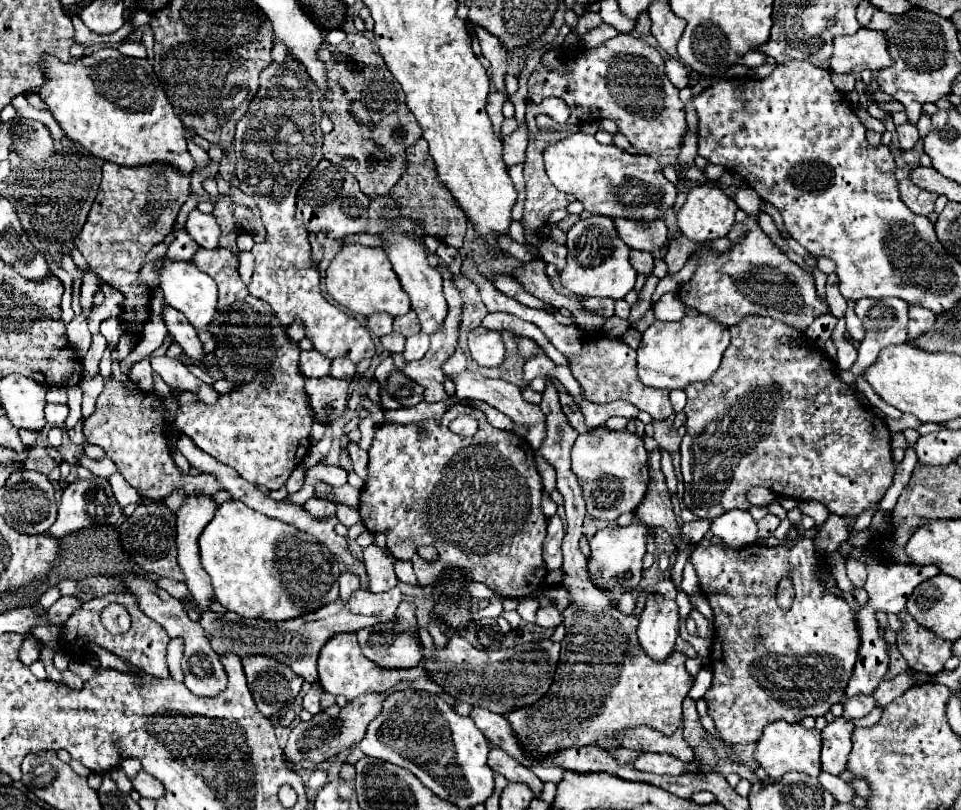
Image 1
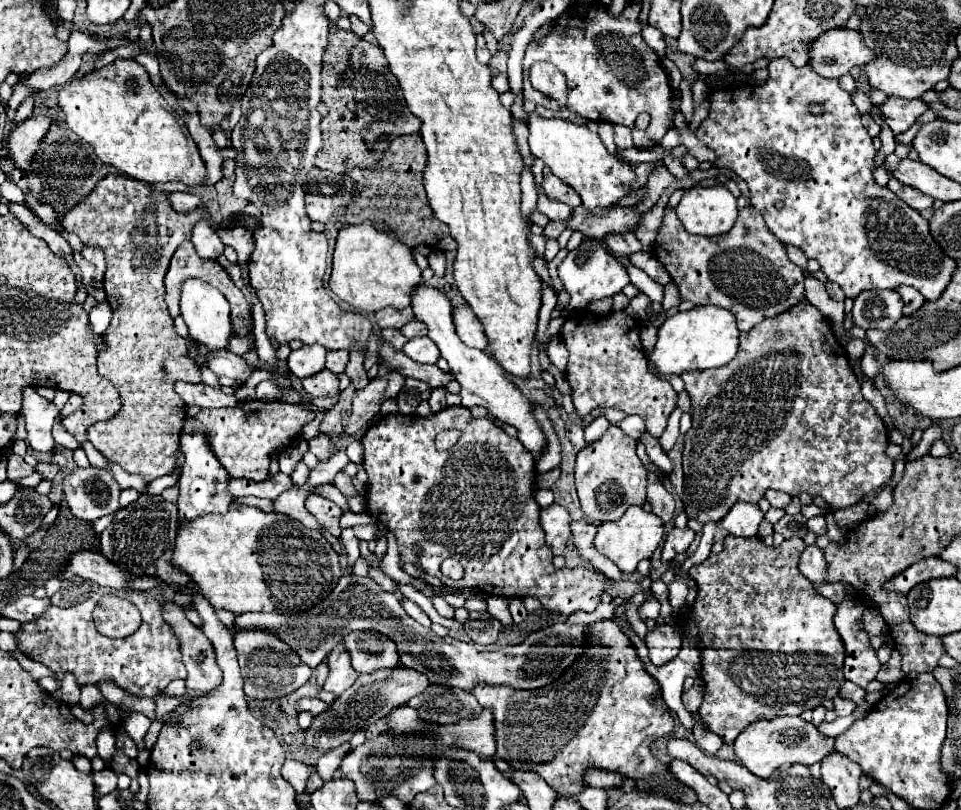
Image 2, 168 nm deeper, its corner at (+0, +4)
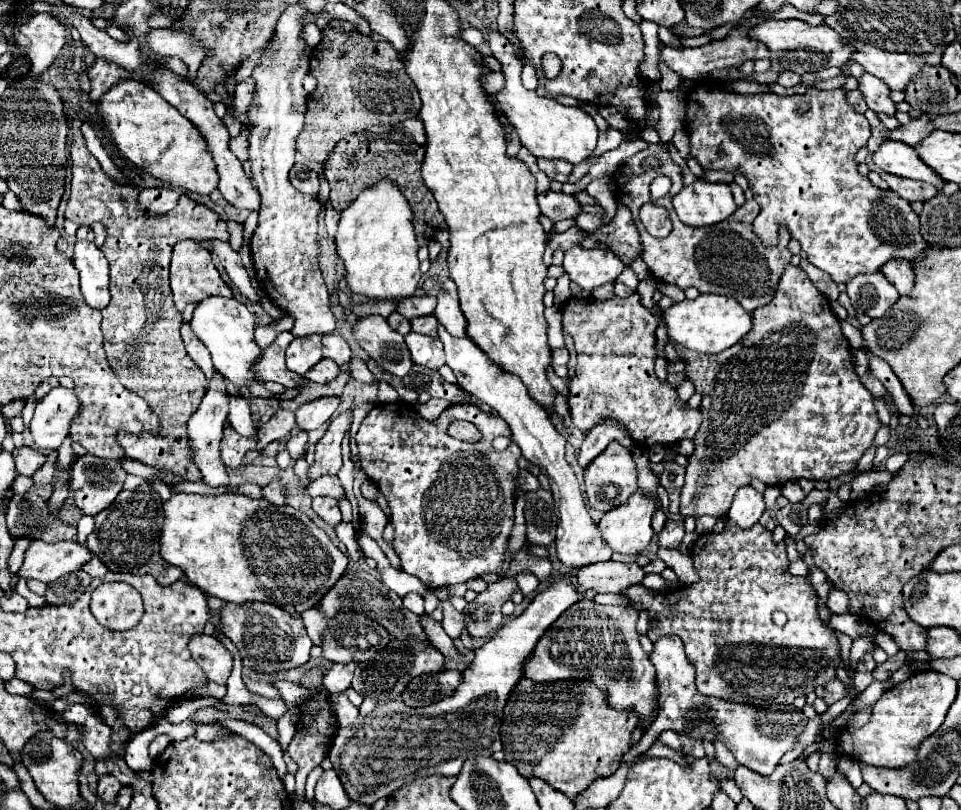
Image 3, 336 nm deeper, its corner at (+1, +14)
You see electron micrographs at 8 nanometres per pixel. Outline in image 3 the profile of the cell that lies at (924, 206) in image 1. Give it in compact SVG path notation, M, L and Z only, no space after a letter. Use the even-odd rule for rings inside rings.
M881 173L881 177L887 181L889 189L899 193L899 197L903 197L909 203L927 201L939 193L937 187L923 183L923 181L913 181L913 179L905 179L905 177L897 177L897 175L887 175L887 173Z

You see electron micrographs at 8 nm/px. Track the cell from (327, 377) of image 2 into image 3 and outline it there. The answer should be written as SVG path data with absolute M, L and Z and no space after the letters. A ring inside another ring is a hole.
M321 359L313 369L309 369L305 373L307 379L321 383L321 385L331 383L337 375L339 375L339 365L335 365L335 361L331 361L331 359Z

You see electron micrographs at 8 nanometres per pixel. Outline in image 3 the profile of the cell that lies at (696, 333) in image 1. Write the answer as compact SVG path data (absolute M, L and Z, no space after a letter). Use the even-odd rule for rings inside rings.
M699 295L697 299L673 303L669 309L663 311L667 337L677 345L697 351L697 353L721 353L735 345L749 329L751 329L751 315L731 297L723 295Z

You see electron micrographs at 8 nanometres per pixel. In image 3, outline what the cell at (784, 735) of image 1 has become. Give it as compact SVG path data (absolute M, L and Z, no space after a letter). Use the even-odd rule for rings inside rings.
M677 635L659 637L659 641L655 641L653 645L649 659L657 669L657 683L661 691L659 715L649 725L649 729L645 729L641 741L623 756L621 763L633 763L637 755L645 753L653 745L661 731L673 729L677 733L685 731L687 735L699 741L719 739L731 749L739 765L749 767L751 771L761 775L771 775L779 759L797 743L799 735L807 727L807 717L803 715L801 709L793 705L773 705L773 707L749 707L739 703L711 705L711 697L703 697L695 687L695 669L687 661L683 641Z

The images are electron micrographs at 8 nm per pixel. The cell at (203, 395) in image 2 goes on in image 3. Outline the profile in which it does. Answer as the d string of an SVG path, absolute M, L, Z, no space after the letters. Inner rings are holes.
M229 395L229 417L227 419L235 427L235 431L245 433L247 437L255 433L255 425L253 425L251 411L249 411L249 399L241 395Z

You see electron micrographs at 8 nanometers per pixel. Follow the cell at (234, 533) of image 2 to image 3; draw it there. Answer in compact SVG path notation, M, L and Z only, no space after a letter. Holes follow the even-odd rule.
M175 493L163 503L165 525L161 529L161 555L167 563L183 569L185 577L203 593L227 603L263 601L285 609L291 615L301 615L311 609L323 593L327 593L345 573L349 559L331 543L303 511L291 505L273 505L267 499L253 499L243 493L223 495L189 495Z

